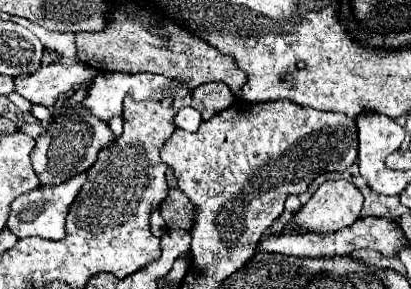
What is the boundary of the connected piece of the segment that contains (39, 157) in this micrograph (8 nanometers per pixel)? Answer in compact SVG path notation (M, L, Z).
M62 103L60 111L52 109L52 117L54 121L48 125L46 133L36 139L36 147L30 155L34 171L40 177L42 185L58 185L84 173L94 165L98 151L114 141L114 133L108 127L108 123L92 115L86 107L82 107L82 103L74 105L72 109L68 109L66 103Z

